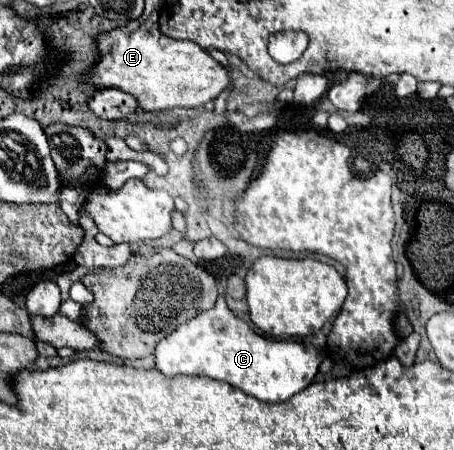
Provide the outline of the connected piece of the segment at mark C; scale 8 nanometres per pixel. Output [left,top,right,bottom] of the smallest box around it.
[155,297,325,403]

